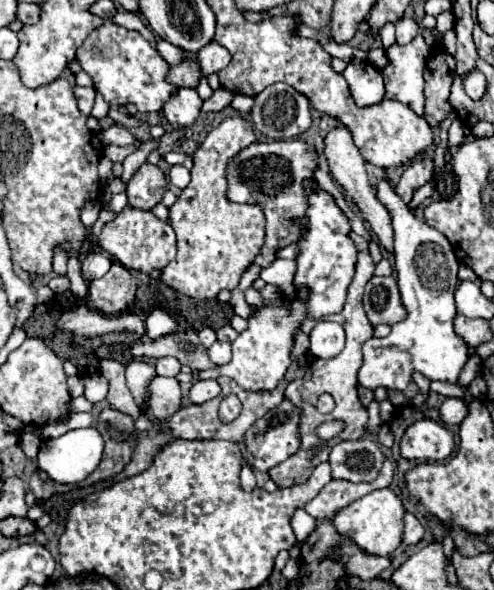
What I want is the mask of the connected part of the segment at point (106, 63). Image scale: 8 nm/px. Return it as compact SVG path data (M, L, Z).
M104 23L90 33L90 37L78 49L76 61L92 77L96 91L102 93L104 101L110 105L134 103L142 113L162 111L164 103L176 91L176 87L166 81L170 65L156 53L156 49L140 33L112 23Z

